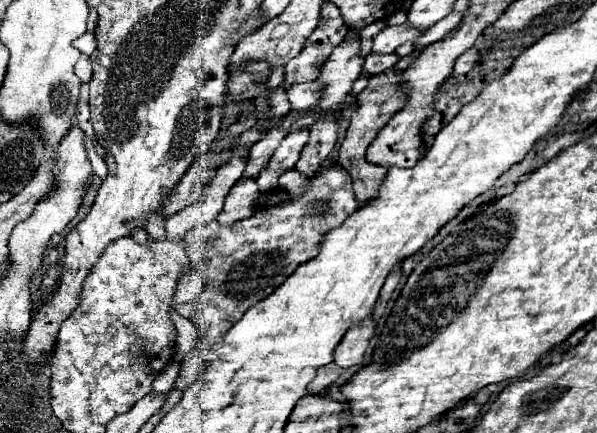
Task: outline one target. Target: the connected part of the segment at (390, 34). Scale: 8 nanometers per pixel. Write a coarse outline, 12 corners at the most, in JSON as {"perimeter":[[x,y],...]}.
{"perimeter":[[406,25],[386,27],[374,37],[376,53],[394,53],[406,41],[418,41]]}

